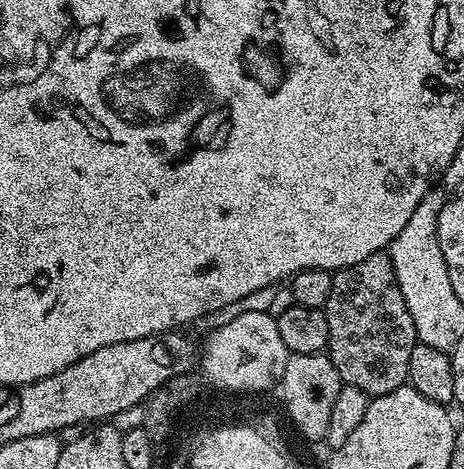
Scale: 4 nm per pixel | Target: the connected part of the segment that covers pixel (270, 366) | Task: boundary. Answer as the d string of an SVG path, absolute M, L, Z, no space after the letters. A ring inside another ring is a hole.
M266 310L263 311L245 311L210 335L204 353L203 350L201 353L201 364L207 368L213 381L229 387L257 387L263 393L282 380L289 352L281 340L274 316Z

